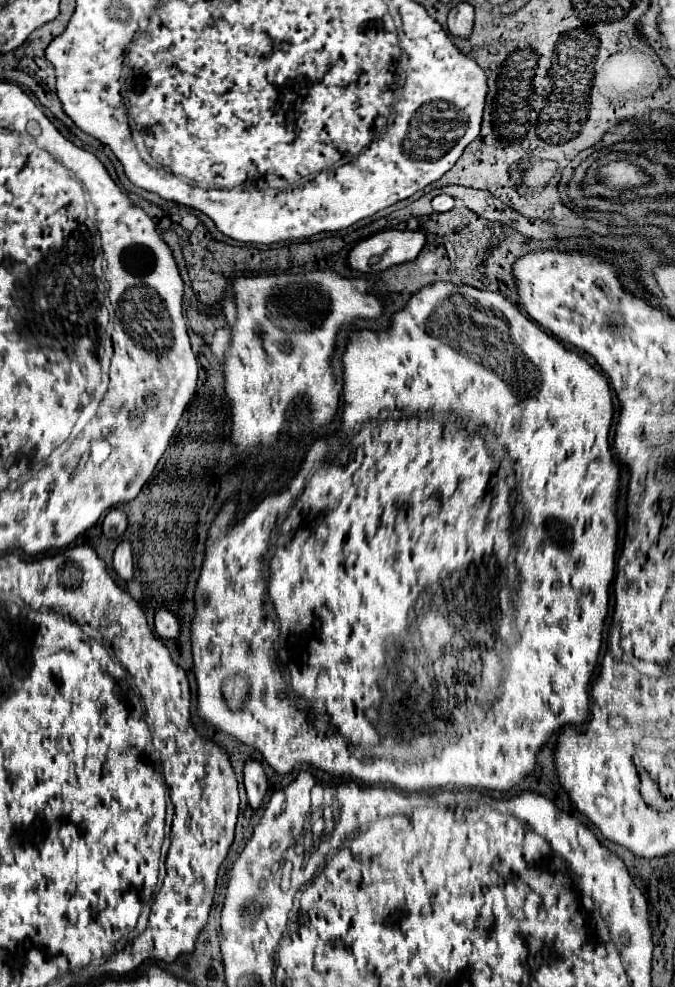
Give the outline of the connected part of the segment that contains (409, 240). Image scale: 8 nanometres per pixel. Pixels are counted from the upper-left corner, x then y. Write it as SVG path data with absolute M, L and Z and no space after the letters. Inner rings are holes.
M381 231L351 249L349 265L361 273L381 273L391 265L413 261L425 243L425 231Z

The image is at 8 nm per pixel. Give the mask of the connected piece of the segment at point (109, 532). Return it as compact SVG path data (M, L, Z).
M111 509L103 519L103 535L107 539L119 539L127 527L127 517L119 509Z

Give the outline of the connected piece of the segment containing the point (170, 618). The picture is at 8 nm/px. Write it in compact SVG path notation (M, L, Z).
M159 611L155 615L155 631L161 639L177 639L181 633L181 625L179 619L173 613L167 611Z

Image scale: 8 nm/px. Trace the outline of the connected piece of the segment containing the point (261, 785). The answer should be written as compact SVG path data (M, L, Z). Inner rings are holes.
M247 759L247 763L245 763L245 781L243 783L245 783L247 797L249 797L249 805L253 809L259 809L259 805L265 797L265 791L267 791L265 771L263 771L263 765L259 761Z

